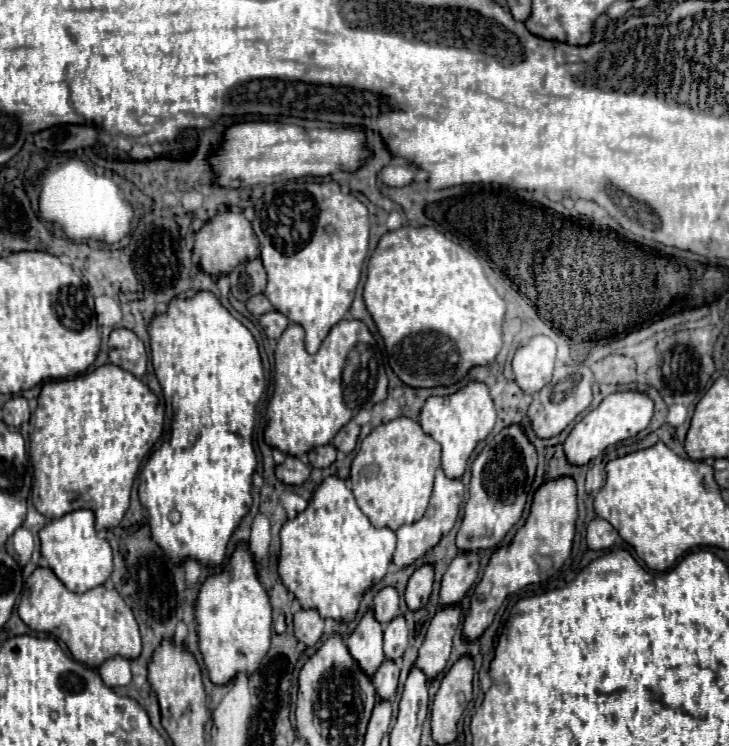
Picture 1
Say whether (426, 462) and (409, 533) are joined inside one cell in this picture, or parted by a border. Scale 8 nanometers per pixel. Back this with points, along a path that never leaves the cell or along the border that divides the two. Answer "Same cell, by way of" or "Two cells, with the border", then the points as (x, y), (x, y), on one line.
Two cells, with the border (395, 531), (400, 526), (416, 522), (416, 520), (420, 520), (424, 516), (424, 512), (428, 508), (430, 496), (432, 495), (436, 470), (441, 467)

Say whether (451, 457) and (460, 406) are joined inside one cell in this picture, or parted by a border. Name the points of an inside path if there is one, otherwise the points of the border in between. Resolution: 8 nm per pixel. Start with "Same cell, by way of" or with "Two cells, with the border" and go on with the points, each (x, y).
Same cell, by way of (466, 434)

